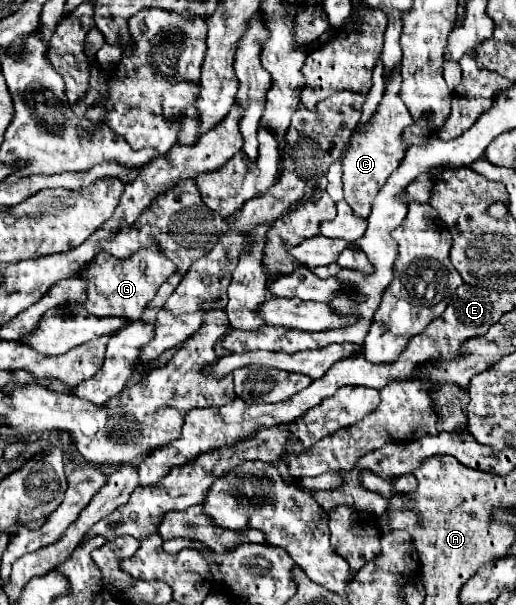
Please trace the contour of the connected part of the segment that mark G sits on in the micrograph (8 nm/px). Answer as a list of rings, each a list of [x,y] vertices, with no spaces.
[[[157,245],[141,247],[137,253],[133,253],[129,259],[115,259],[105,251],[97,253],[93,263],[81,271],[81,279],[87,283],[87,299],[83,303],[85,311],[91,315],[117,315],[125,317],[127,325],[137,321],[141,313],[147,309],[149,301],[155,297],[157,287],[173,273],[177,267],[173,267],[173,261],[163,257],[161,249]]]

